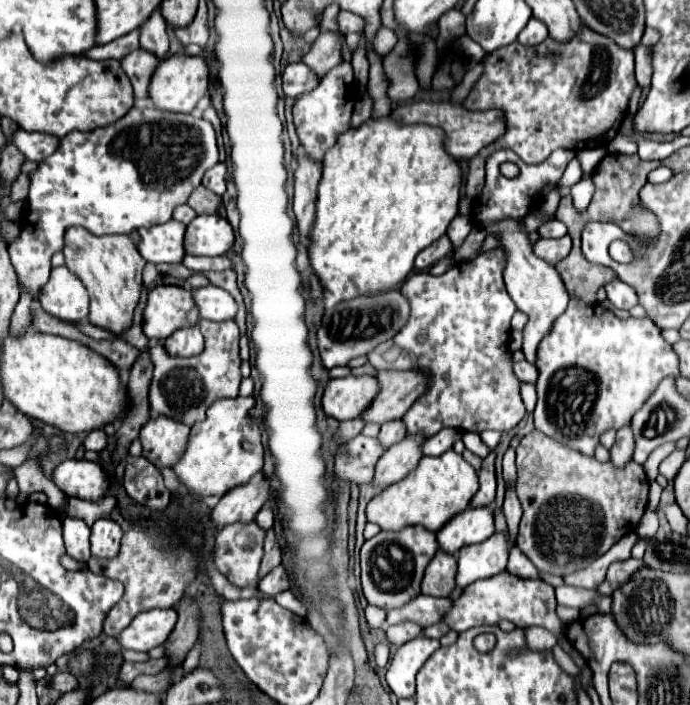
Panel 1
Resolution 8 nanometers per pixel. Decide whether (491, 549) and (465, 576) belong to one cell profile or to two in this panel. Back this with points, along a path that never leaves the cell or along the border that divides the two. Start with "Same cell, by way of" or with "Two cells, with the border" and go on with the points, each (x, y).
Same cell, by way of (477, 563)

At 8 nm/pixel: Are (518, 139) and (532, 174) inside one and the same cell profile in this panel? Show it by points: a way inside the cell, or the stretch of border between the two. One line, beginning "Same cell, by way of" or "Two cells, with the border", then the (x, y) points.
Two cells, with the border (486, 165), (487, 157), (498, 149), (514, 149), (516, 155), (519, 155), (523, 161), (530, 165), (543, 163), (555, 149), (565, 149)

